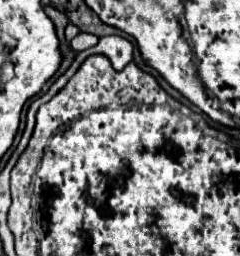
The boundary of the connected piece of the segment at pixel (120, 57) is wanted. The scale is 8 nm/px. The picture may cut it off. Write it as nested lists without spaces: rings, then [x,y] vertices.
[[[107,35],[103,39],[99,39],[99,43],[87,51],[83,51],[83,57],[89,57],[93,53],[101,53],[107,55],[113,61],[113,67],[119,71],[123,69],[127,63],[131,63],[133,59],[133,43],[121,35]]]

